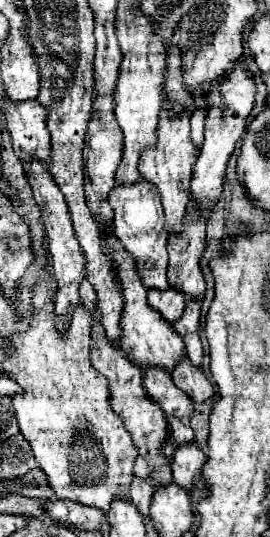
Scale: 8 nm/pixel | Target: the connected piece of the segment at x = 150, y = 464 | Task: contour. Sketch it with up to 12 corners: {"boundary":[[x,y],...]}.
{"boundary":[[93,322],[93,366],[109,404],[139,446],[135,476],[173,458],[165,412],[149,400],[141,368]]}

